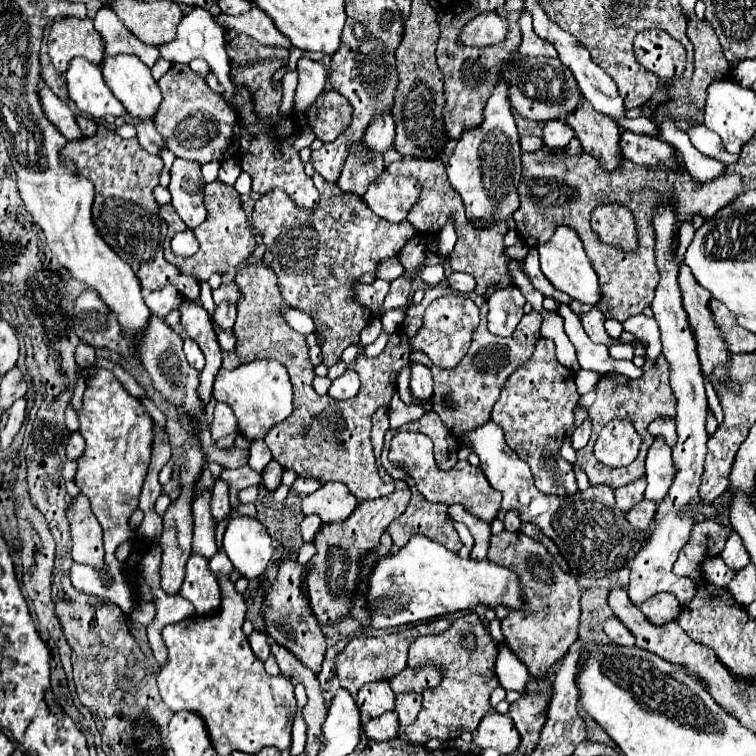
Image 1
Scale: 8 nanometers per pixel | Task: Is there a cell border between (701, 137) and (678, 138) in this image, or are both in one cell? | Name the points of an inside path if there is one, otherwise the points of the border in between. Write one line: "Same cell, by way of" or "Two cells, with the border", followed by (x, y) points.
Two cells, with the border (687, 132), (693, 147), (697, 151), (700, 151), (707, 157), (717, 159), (717, 161), (721, 161), (721, 163), (728, 166)

